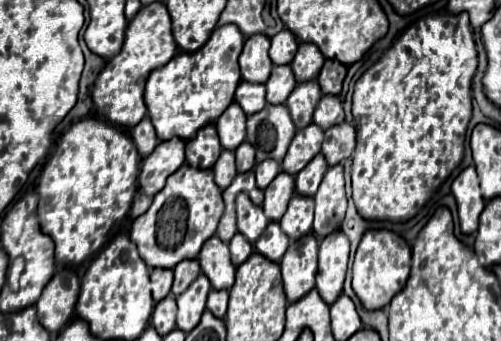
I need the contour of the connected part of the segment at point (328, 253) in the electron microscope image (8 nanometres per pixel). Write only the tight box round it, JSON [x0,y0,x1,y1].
[315,231,349,305]

